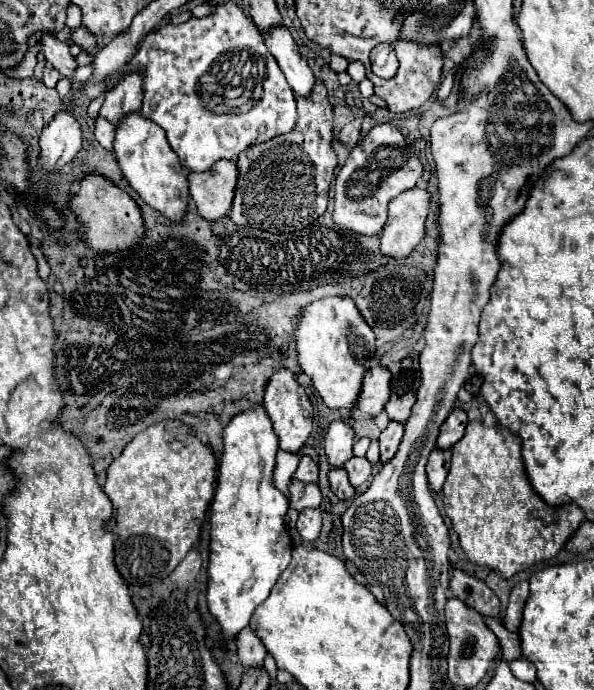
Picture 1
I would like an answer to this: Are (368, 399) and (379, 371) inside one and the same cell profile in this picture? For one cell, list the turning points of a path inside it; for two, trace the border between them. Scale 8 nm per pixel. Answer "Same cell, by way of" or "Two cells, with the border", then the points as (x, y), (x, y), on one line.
Same cell, by way of (375, 401)

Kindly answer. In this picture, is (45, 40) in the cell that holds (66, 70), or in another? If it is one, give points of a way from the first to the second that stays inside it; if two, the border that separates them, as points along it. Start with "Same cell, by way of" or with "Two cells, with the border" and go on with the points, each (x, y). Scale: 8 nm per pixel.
Same cell, by way of (65, 70)

